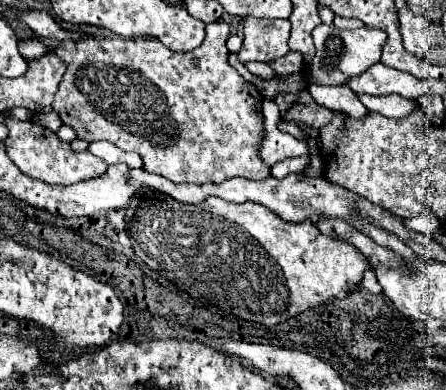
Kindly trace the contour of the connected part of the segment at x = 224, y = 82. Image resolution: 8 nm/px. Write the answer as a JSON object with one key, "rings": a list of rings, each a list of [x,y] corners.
{"rings":[[[215,21],[215,23],[209,23],[205,27],[205,41],[189,53],[175,53],[175,51],[167,49],[159,39],[121,39],[121,37],[91,37],[91,35],[89,35],[89,39],[85,37],[85,39],[59,41],[55,47],[47,47],[41,39],[19,39],[19,53],[25,61],[39,59],[45,53],[53,53],[61,61],[65,61],[67,71],[65,71],[63,81],[59,83],[59,89],[53,97],[53,111],[61,117],[61,121],[65,125],[75,129],[79,139],[85,139],[85,141],[105,139],[105,141],[115,143],[123,151],[135,151],[143,157],[145,171],[163,175],[165,179],[169,179],[173,183],[221,183],[223,179],[229,179],[229,177],[245,177],[245,179],[259,181],[259,179],[269,177],[269,167],[265,167],[265,163],[261,163],[261,159],[257,159],[257,143],[261,141],[261,123],[263,123],[261,95],[251,83],[247,83],[229,65],[229,49],[225,47],[227,37],[229,37],[229,25],[225,21]]]}

